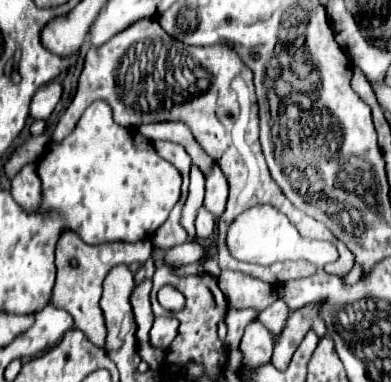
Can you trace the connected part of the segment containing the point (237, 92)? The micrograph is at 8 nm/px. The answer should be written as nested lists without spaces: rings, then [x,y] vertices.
[[[148,17],[132,23],[118,35],[114,35],[108,43],[100,47],[92,47],[84,59],[84,71],[78,79],[78,91],[74,101],[60,117],[52,143],[60,143],[66,135],[70,135],[86,111],[88,105],[94,101],[104,99],[112,103],[114,117],[122,127],[140,127],[142,123],[154,123],[154,121],[172,121],[172,119],[184,119],[192,133],[196,135],[196,141],[204,145],[204,151],[220,163],[220,169],[224,171],[230,195],[224,215],[218,219],[218,261],[222,269],[234,269],[234,271],[246,271],[252,277],[266,281],[274,287],[280,287],[290,277],[308,277],[316,273],[316,265],[300,259],[300,261],[282,261],[276,265],[248,265],[238,259],[234,259],[228,253],[226,245],[226,231],[230,221],[234,221],[242,211],[258,205],[268,203],[288,215],[292,225],[300,231],[300,235],[306,235],[308,239],[320,239],[330,241],[338,249],[338,261],[324,265],[324,271],[330,275],[344,277],[354,267],[354,255],[340,243],[324,223],[304,215],[302,211],[296,211],[292,203],[288,203],[286,195],[282,195],[280,187],[276,187],[276,181],[270,177],[268,165],[262,155],[262,147],[258,141],[258,101],[254,95],[254,83],[252,83],[252,71],[242,63],[238,53],[230,45],[210,45],[210,47],[188,47],[174,37],[170,37],[158,23],[158,19]]]

